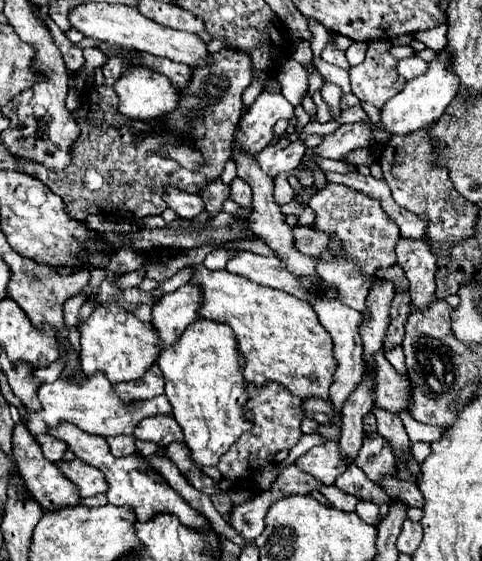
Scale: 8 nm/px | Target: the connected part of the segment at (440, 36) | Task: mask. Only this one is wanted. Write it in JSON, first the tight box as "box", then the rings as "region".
{"box":[414,24,447,52],"region":[[[441,24],[436,28],[421,31],[414,34],[415,39],[424,43],[428,48],[434,50],[435,52],[444,49],[447,43],[447,24]]]}

